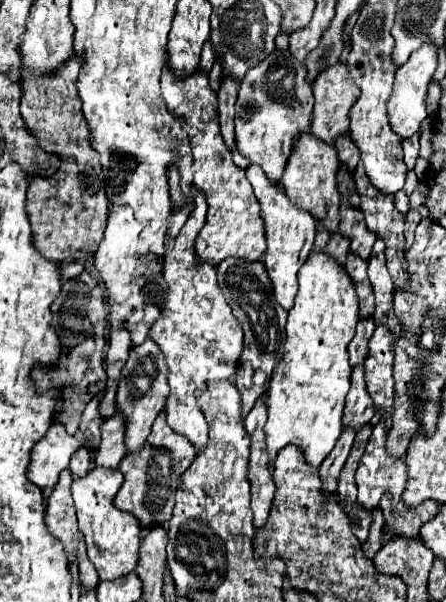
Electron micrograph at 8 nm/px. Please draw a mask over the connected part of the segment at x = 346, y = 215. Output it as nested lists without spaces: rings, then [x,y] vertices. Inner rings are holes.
[[[348,200],[340,204],[340,232],[350,238],[350,250],[362,258],[370,256],[370,250],[376,242],[376,234],[368,230],[364,224],[364,216],[360,208],[350,206]]]

